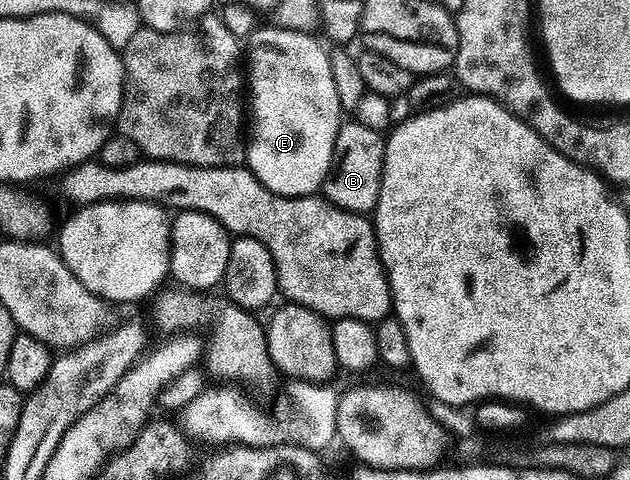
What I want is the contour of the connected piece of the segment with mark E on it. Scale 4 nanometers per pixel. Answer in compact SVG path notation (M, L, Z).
M274 27L256 28L255 32L245 41L245 89L251 92L249 97L249 136L245 141L245 165L251 170L251 174L265 186L282 197L310 197L318 194L323 188L323 180L329 171L329 163L333 153L333 143L337 139L337 131L341 124L341 110L337 99L337 89L333 87L333 73L328 69L328 50L322 49L311 33L298 33L297 31L285 31Z

